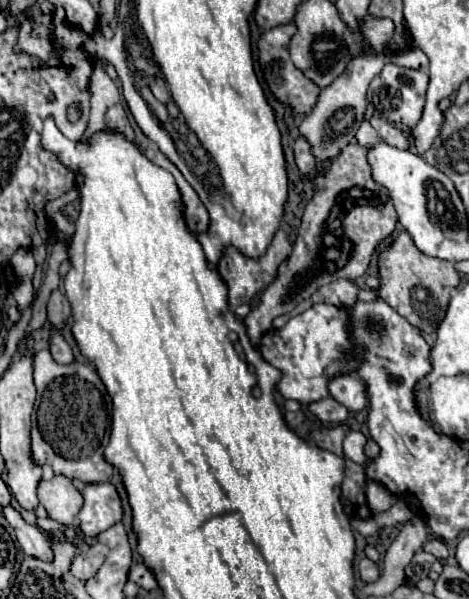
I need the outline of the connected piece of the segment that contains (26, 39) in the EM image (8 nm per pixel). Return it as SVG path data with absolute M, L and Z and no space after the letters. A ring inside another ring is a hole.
M20 21L20 35L18 35L18 51L26 51L32 55L38 55L40 59L48 59L48 41L34 37L32 29L36 27L36 21Z

